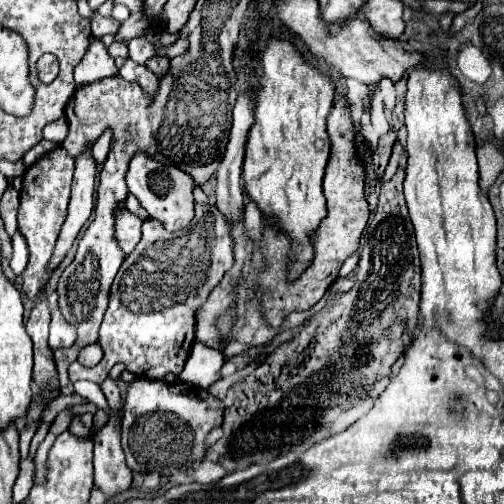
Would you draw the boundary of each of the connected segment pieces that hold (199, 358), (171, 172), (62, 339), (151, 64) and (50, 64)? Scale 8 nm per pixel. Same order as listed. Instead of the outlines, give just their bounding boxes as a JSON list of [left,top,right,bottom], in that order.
[[180,342,224,388],[126,152,194,232],[48,292,76,350],[146,56,170,78],[37,54,59,84]]

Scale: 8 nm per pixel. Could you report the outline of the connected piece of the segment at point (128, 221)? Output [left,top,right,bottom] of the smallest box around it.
[114,208,142,254]

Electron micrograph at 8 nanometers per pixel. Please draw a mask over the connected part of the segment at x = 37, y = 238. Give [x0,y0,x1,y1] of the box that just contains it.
[18,146,74,298]

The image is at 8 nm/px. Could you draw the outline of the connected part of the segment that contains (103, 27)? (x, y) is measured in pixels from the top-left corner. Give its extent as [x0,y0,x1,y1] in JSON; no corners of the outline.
[90,12,121,38]

